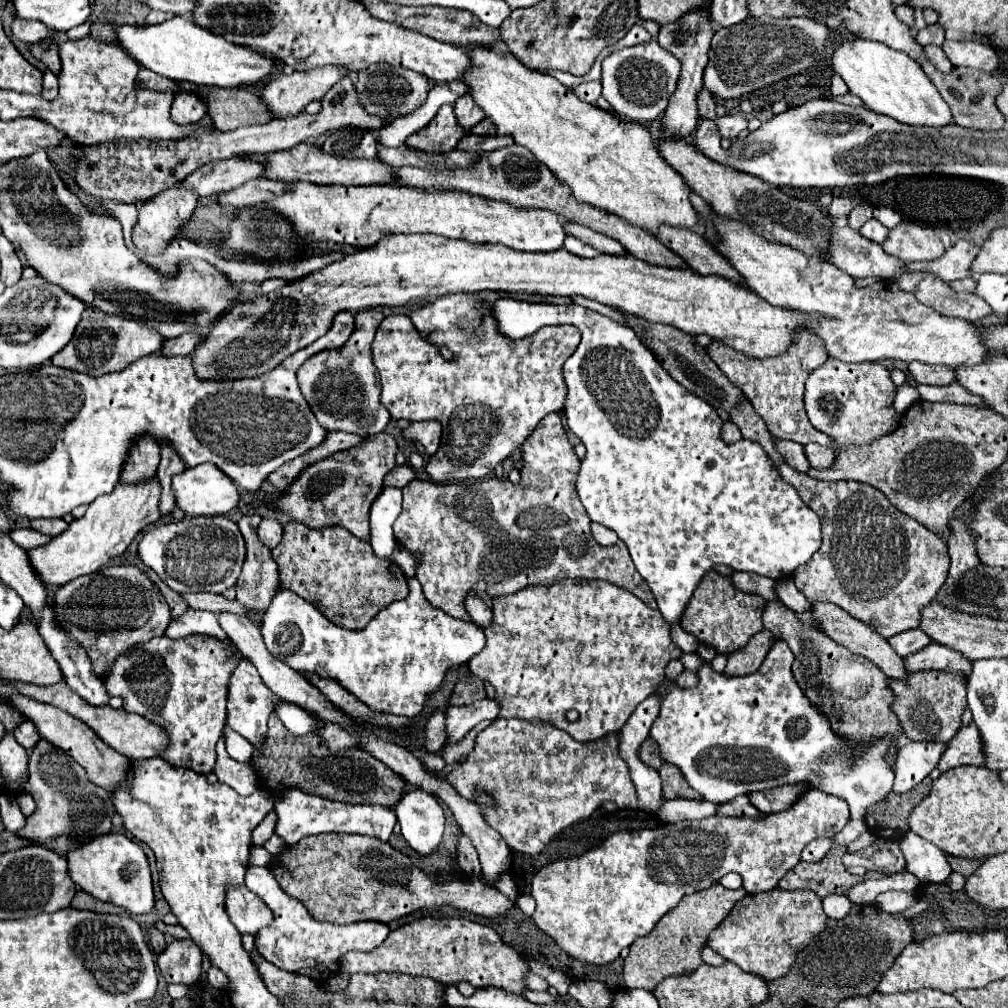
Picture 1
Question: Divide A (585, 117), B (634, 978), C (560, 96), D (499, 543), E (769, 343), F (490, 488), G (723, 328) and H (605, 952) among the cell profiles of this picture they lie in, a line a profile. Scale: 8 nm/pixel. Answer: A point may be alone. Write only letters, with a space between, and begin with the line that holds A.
A C
B
D F
E G
H

